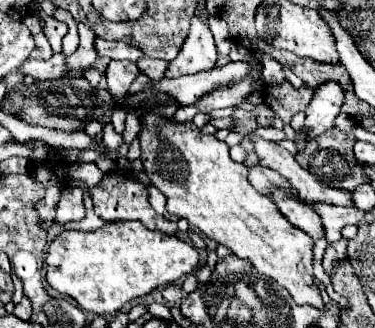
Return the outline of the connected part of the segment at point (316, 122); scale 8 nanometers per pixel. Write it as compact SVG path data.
M325 81L313 91L313 99L305 109L305 127L313 129L315 135L333 127L335 117L345 101L345 91L337 81Z

